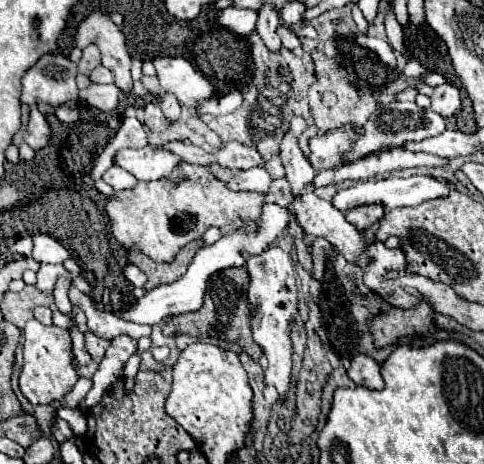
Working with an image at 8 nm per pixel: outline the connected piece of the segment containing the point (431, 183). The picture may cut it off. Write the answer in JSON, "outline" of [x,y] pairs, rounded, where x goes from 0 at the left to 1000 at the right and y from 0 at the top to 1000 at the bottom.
{"outline":[[[843,379],[843,384],[798,384],[798,388],[760,388],[760,392],[740,392],[731,405],[702,409],[686,440],[702,453],[715,457],[731,444],[748,440],[789,440],[793,448],[822,448],[822,444],[864,444],[880,431],[897,427],[917,427],[930,418],[930,405],[921,392],[909,392],[893,379]]]}

